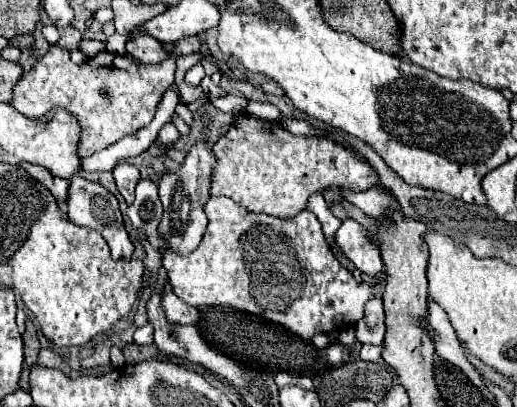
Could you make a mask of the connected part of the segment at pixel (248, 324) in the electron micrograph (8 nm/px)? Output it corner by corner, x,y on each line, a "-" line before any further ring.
211,197
205,205
205,215
209,225
195,251
189,255
175,255
167,251
163,257
163,267
169,283
173,285
173,293
187,305
201,311
197,327
203,339
233,361
259,365
273,373
285,371
299,377
315,377
319,371
331,369
333,365
327,359
317,357
311,337
315,333
333,333
343,325
357,323
363,317
363,305
369,301
373,285
357,283
353,275
341,267
325,243
321,223
315,213
301,211
293,219
281,219
245,211
227,197

